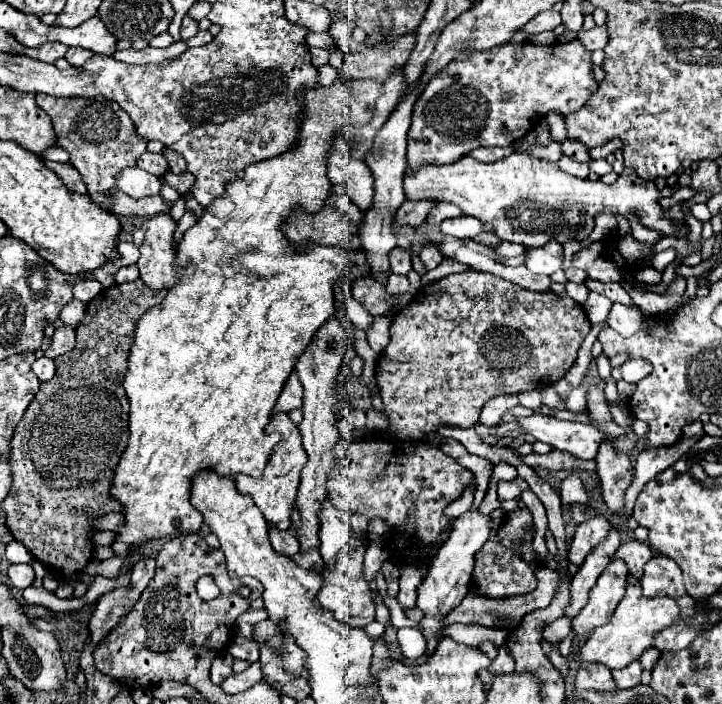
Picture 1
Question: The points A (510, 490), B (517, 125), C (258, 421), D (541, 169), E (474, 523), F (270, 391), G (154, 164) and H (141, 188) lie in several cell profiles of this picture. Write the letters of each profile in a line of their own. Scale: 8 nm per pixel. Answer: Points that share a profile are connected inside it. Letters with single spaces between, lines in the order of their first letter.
A
B
C F
D
E
G
H

